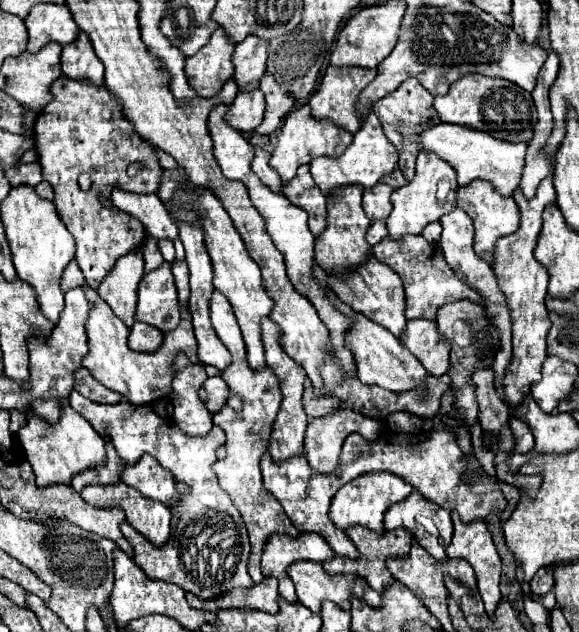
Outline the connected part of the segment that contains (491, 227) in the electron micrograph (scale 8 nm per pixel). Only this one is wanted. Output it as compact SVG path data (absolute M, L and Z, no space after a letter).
M472 181L470 185L466 187L458 187L458 207L462 211L466 211L470 215L470 219L474 221L474 251L480 259L488 261L490 265L494 263L494 247L496 247L496 241L498 237L502 235L508 235L508 233L514 233L518 229L518 219L520 219L520 213L518 213L518 207L514 203L512 197L500 197L492 183L486 183L486 181Z

